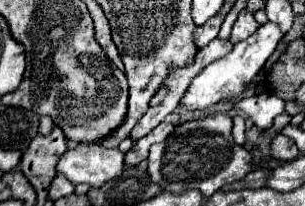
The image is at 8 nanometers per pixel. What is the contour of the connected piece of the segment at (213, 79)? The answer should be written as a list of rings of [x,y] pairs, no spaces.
[[[268,20],[266,24],[262,24],[250,38],[238,42],[228,56],[224,56],[224,58],[212,62],[210,66],[206,66],[198,74],[198,78],[194,78],[192,84],[188,86],[186,94],[182,96],[182,104],[186,108],[190,108],[190,110],[196,110],[196,108],[204,110],[208,106],[218,104],[220,100],[222,102],[236,100],[244,92],[244,88],[252,82],[252,78],[262,70],[262,66],[266,64],[266,60],[274,54],[274,50],[276,50],[276,46],[278,46],[278,42],[280,42],[282,36],[284,36],[282,30],[278,30],[278,26],[274,26],[274,22]]]

